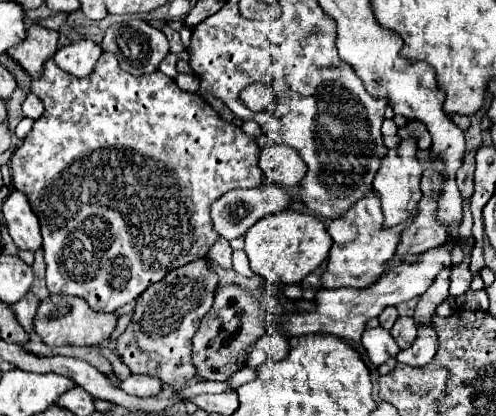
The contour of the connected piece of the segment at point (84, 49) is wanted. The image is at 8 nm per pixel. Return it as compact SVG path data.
M84 38L84 40L58 48L58 52L52 56L52 60L64 72L82 78L92 72L94 62L98 60L100 54L102 54L102 46L90 38Z

